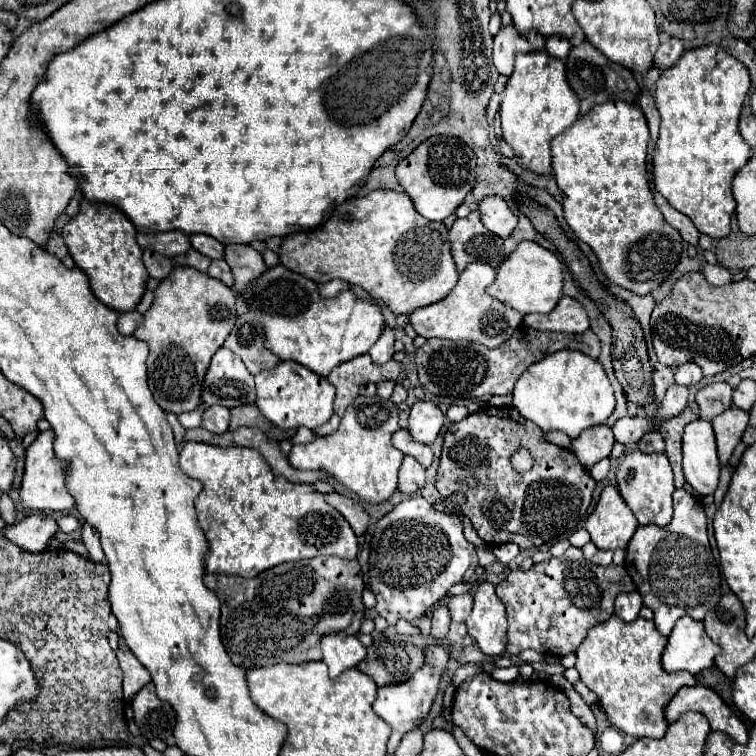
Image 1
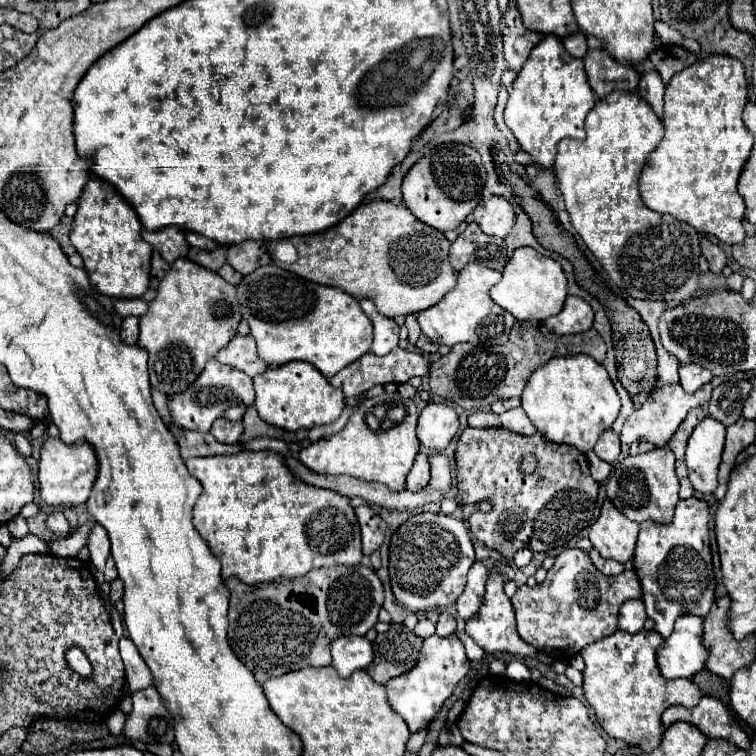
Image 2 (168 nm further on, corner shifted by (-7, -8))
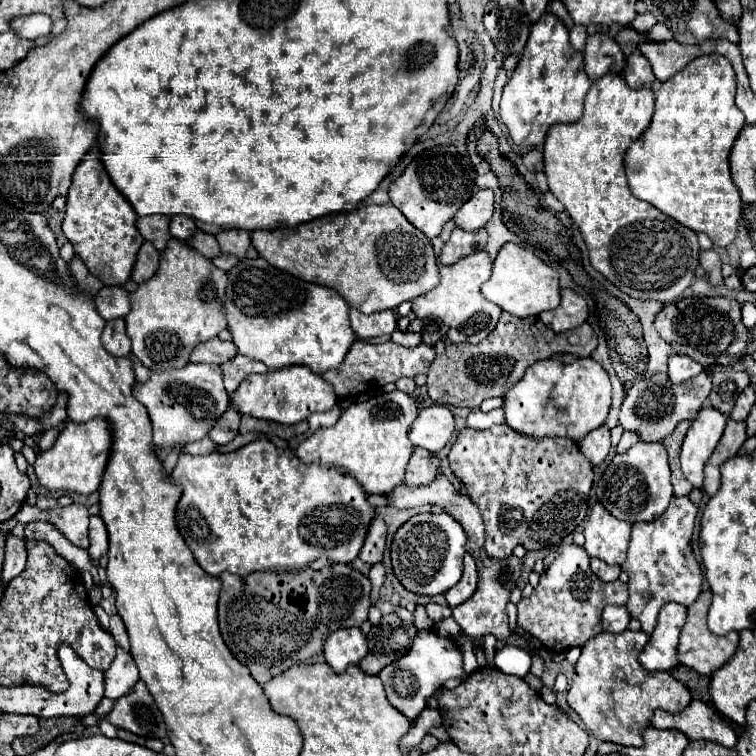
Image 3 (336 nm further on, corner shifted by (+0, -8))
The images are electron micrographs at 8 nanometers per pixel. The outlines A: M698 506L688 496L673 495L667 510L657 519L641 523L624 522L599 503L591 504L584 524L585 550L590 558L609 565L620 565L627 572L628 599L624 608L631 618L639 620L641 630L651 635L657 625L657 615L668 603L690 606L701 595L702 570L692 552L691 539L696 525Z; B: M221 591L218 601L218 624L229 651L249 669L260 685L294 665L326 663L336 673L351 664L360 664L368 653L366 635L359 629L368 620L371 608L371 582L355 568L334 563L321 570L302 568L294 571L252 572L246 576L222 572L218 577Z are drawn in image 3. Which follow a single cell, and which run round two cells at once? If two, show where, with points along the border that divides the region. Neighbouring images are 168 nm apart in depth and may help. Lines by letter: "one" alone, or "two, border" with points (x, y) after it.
A: two, border (631, 524), (626, 555), (619, 564)
B: two, border (358, 627), (343, 626), (333, 631), (327, 637), (323, 643), (323, 656), (326, 662)

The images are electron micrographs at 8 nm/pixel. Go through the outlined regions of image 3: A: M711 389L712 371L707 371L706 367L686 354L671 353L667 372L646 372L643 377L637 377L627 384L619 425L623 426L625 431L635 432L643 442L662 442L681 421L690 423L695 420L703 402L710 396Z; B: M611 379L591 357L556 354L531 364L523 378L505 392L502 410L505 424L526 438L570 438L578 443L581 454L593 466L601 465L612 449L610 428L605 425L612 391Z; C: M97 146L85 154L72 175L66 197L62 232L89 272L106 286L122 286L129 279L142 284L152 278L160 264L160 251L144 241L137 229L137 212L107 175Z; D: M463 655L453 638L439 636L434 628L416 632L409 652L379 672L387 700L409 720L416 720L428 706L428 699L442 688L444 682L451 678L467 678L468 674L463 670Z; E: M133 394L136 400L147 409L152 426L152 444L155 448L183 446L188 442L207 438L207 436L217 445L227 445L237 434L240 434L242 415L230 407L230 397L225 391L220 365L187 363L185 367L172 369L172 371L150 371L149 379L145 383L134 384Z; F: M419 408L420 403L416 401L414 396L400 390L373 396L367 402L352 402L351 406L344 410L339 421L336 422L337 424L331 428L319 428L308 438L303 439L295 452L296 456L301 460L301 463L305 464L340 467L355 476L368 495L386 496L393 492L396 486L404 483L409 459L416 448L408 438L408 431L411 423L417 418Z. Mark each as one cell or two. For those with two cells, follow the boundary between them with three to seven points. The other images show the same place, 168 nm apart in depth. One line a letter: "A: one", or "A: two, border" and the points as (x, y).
A: two, border (705, 370), (703, 369), (683, 382), (673, 382), (669, 378), (667, 371)
B: two, border (604, 424), (589, 431), (578, 443)
C: two, border (144, 241), (136, 252), (130, 269), (130, 278)
D: one
E: two, border (229, 406), (209, 430), (209, 436)
F: one

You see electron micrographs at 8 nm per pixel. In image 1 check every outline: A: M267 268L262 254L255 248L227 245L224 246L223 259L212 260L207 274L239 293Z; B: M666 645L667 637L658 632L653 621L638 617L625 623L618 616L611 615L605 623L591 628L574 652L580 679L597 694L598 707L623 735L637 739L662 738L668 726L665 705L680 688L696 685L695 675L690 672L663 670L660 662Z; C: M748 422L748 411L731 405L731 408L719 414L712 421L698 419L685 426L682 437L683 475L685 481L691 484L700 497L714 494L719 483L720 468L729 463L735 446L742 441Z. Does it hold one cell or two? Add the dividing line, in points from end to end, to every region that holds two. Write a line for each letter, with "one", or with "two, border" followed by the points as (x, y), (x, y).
A: two, border (223, 258), (232, 273), (234, 279), (233, 287)
B: one
C: two, border (712, 421), (711, 426), (715, 439), (717, 458), (721, 465)

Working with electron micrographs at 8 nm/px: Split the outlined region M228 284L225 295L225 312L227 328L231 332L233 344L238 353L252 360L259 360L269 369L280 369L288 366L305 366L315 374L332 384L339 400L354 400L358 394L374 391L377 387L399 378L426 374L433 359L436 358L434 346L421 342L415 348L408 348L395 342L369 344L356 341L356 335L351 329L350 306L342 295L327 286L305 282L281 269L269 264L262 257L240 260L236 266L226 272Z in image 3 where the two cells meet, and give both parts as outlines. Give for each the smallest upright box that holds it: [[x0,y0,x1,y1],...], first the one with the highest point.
[[226,256,356,375],[320,341,436,401]]

